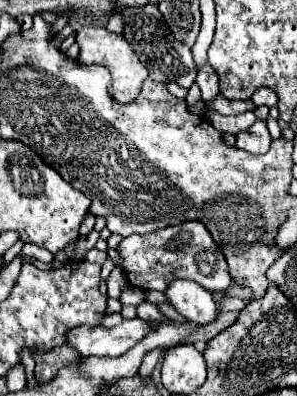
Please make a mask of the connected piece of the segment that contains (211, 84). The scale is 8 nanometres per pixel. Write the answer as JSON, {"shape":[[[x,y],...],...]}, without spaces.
{"shape":[[[205,63],[199,73],[197,73],[197,85],[201,89],[201,97],[205,101],[213,101],[219,95],[219,77],[213,71],[213,67],[209,67],[209,63]]]}

